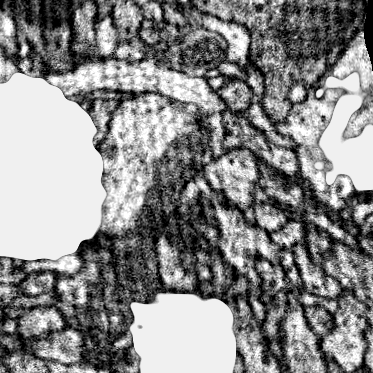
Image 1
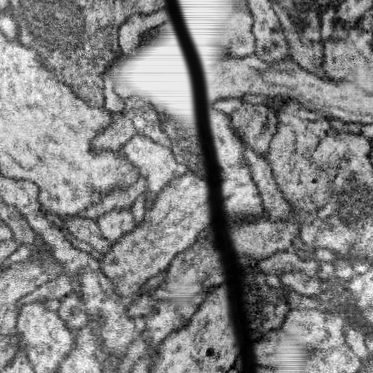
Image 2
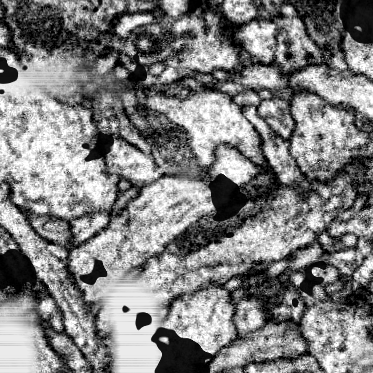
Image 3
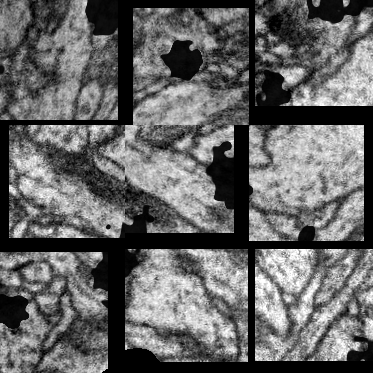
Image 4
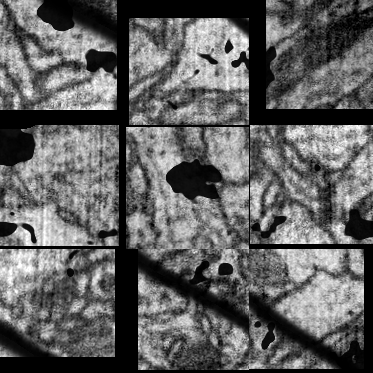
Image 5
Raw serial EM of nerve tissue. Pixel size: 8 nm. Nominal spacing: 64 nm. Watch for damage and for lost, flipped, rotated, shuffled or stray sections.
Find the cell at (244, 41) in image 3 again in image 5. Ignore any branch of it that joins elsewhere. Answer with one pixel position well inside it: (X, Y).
(139, 181)

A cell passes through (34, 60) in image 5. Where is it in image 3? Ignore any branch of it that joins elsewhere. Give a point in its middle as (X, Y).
(58, 231)

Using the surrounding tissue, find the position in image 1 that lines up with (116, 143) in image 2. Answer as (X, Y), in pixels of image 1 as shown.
(266, 154)

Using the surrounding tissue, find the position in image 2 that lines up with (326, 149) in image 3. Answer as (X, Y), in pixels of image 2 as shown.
(301, 153)

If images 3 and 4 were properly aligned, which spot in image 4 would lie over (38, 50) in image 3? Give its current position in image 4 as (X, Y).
(335, 31)

